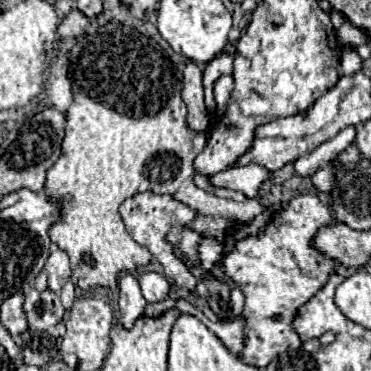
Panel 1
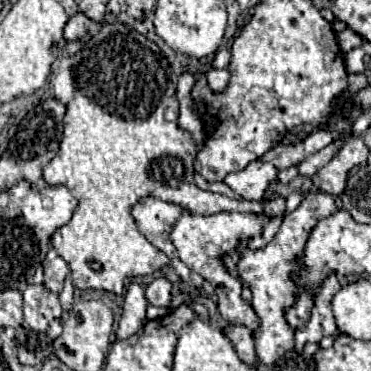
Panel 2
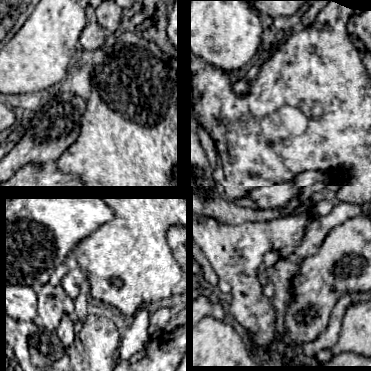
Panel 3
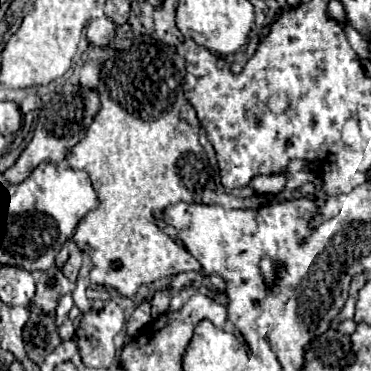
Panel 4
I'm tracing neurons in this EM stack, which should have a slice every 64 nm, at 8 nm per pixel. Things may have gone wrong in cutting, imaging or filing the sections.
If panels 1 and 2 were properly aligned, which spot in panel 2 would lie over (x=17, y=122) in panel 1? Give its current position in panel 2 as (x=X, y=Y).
(x=18, y=116)

